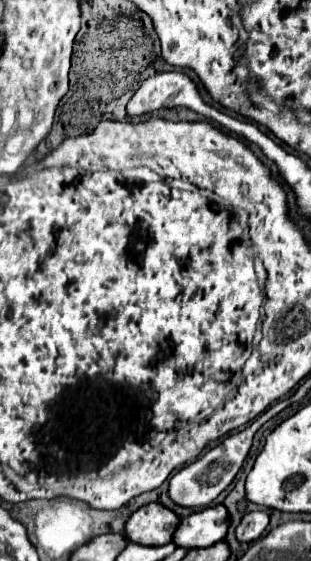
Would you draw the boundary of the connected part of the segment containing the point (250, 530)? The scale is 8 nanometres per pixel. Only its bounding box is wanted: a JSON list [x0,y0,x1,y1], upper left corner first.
[236,510,270,542]

